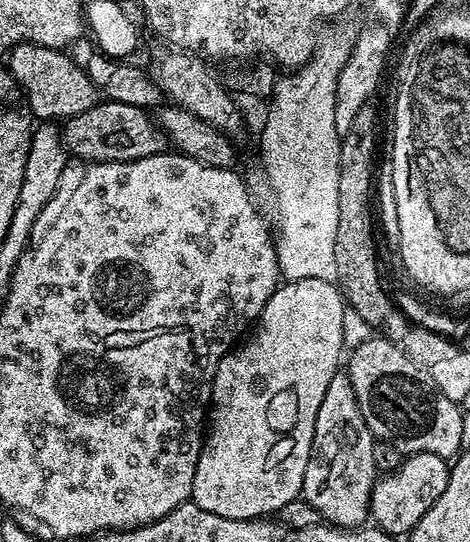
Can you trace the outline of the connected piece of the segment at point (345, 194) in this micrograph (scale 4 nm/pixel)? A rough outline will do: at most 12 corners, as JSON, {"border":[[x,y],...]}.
{"border":[[376,109],[340,138],[334,263],[347,308],[392,329],[372,238]]}

